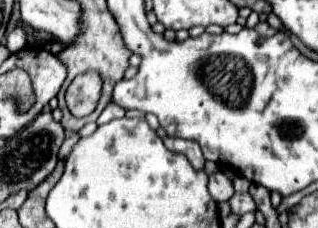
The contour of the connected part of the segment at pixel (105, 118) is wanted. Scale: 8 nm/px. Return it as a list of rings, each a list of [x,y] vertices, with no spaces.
[[[108,104],[108,106],[104,108],[104,112],[100,114],[100,118],[98,118],[98,124],[106,124],[106,122],[110,122],[110,120],[114,120],[114,118],[122,118],[124,114],[126,114],[126,110],[124,110],[122,106]]]

